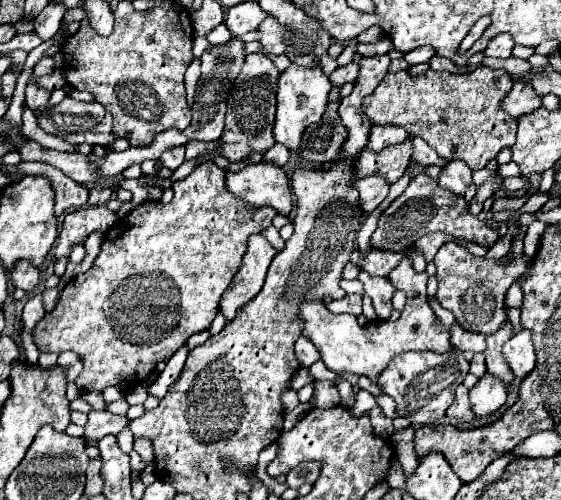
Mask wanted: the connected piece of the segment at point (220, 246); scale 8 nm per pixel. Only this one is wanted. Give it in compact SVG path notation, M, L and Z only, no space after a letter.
M215 163L197 165L191 175L173 183L173 191L175 197L169 205L145 201L127 219L121 219L105 235L93 267L65 285L57 307L33 329L33 341L39 351L73 351L79 355L83 371L75 385L81 391L103 391L113 385L129 393L147 381L159 361L169 361L191 335L207 331L219 313L223 291L239 271L249 235L267 229L277 215L271 207L255 207L235 199L225 187L225 169L219 169Z

